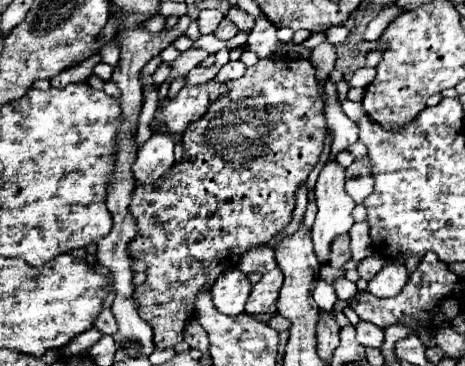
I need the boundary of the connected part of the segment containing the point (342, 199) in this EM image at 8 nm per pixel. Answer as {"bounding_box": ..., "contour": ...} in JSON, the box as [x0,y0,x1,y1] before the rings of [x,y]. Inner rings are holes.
{"bounding_box":[312,158,356,264],"contour":[[[328,158],[318,174],[318,182],[316,182],[316,188],[314,188],[314,196],[316,196],[316,206],[318,206],[318,214],[316,214],[316,220],[314,220],[314,226],[312,226],[312,244],[314,244],[314,252],[318,256],[318,260],[322,264],[328,262],[328,248],[330,248],[330,242],[338,236],[338,234],[344,234],[350,230],[352,226],[352,208],[356,206],[354,200],[346,194],[344,190],[344,172],[346,168],[340,166],[334,158]]]}

